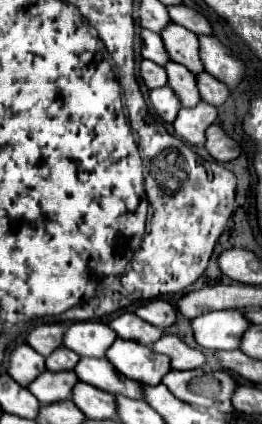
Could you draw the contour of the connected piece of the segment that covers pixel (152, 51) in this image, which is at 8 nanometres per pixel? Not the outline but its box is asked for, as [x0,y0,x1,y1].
[141,29,169,65]

